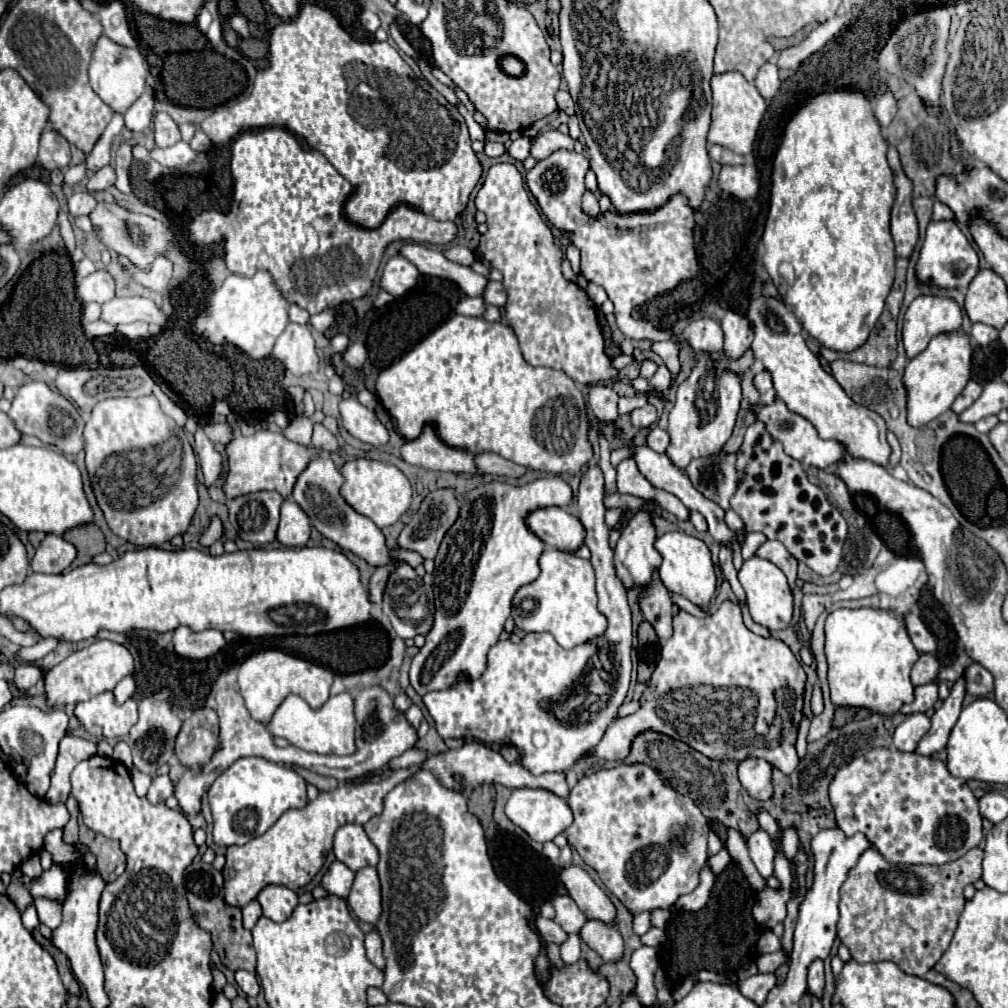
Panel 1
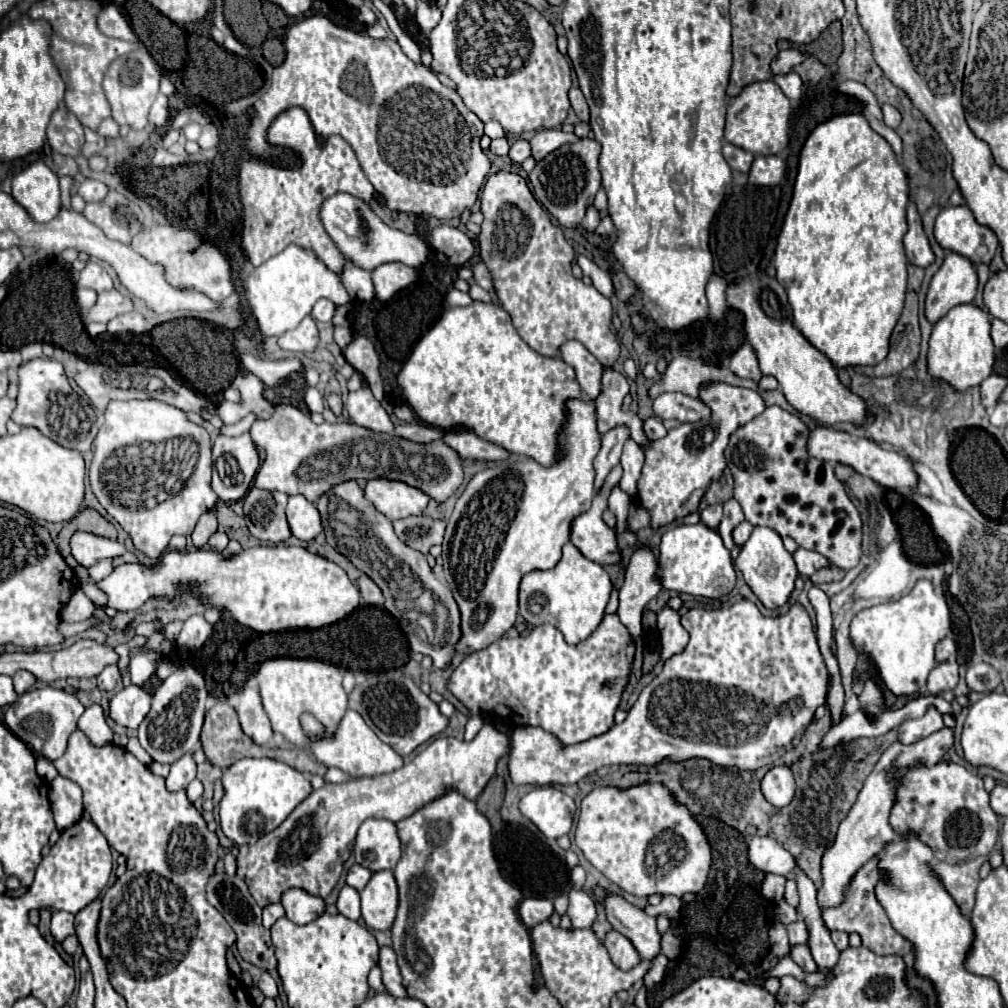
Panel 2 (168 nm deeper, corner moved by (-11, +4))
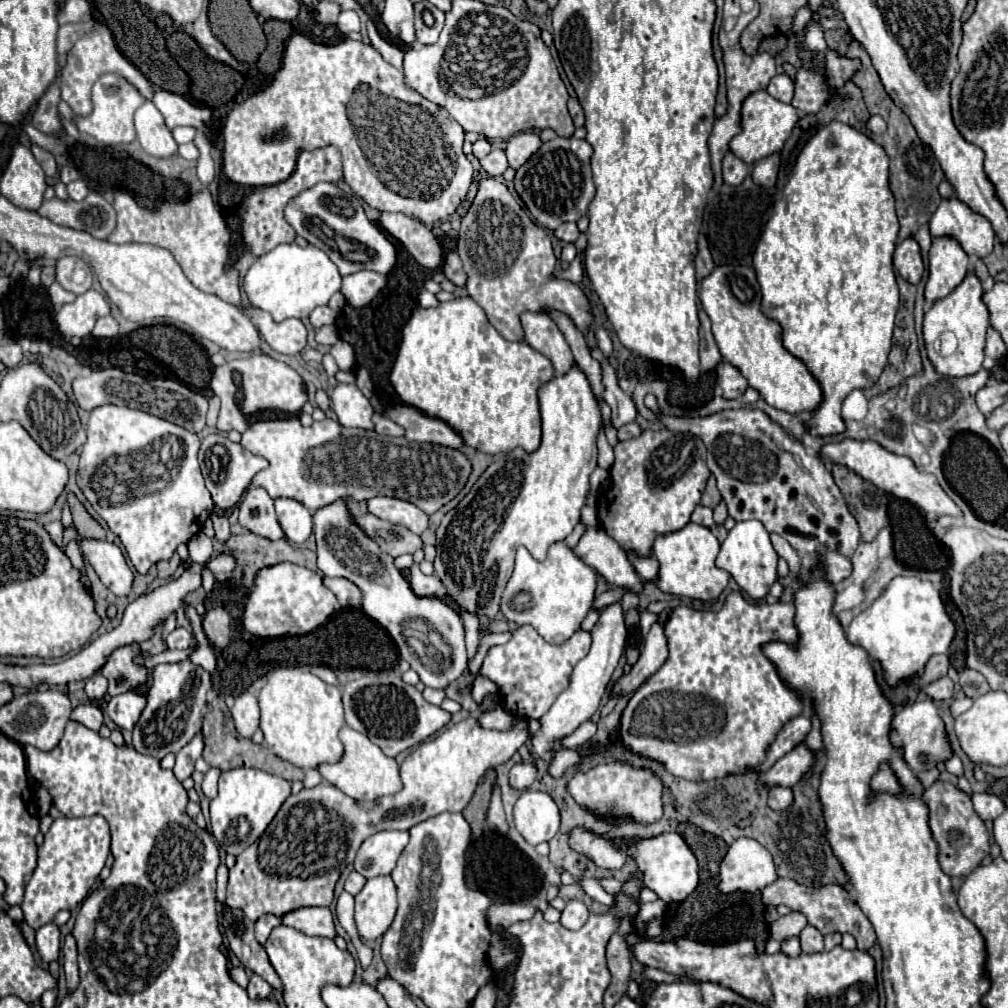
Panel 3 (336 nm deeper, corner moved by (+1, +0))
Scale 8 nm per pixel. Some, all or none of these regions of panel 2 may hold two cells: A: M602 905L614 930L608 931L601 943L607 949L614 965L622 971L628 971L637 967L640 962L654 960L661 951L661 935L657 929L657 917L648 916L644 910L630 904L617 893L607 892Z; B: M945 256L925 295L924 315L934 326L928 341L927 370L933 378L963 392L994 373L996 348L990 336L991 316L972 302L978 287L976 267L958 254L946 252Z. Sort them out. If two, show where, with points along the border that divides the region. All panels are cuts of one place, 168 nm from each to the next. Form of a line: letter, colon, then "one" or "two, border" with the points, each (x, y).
A: two, border (614, 930), (618, 930), (644, 960)
B: two, border (972, 303), (954, 306), (933, 325)

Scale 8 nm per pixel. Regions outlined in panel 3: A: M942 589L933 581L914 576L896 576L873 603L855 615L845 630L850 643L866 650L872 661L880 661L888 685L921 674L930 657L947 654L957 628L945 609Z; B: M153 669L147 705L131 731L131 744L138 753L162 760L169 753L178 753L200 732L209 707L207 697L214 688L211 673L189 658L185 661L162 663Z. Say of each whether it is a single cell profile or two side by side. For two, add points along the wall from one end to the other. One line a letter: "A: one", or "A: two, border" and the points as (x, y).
A: one
B: one

